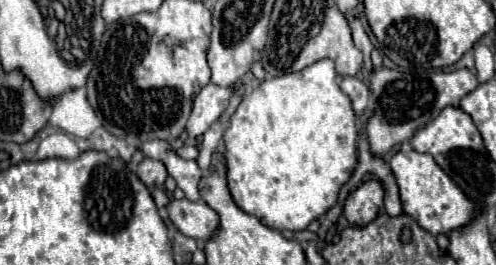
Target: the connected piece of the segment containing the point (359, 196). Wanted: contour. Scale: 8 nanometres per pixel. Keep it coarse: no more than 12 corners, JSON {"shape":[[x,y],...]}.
{"shape":[[369,180],[349,194],[343,214],[367,226],[383,206],[383,186]]}

